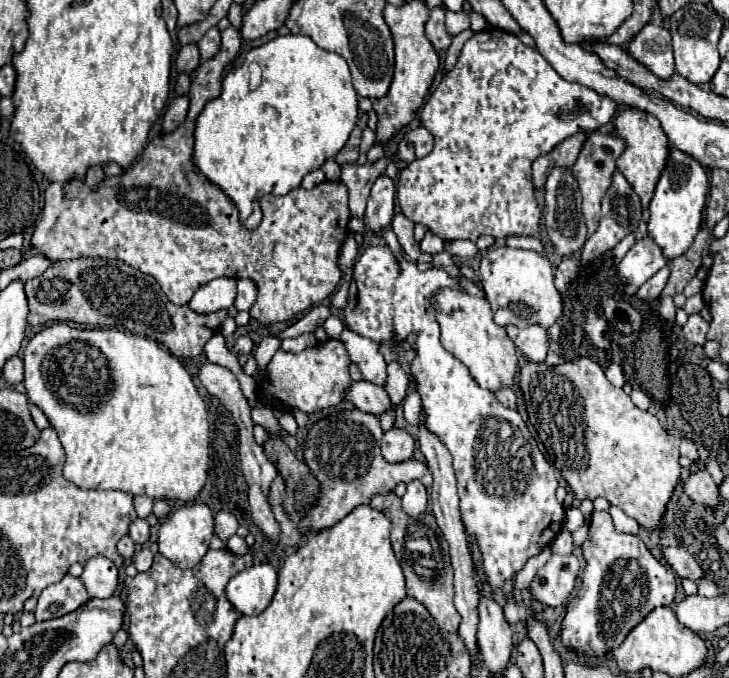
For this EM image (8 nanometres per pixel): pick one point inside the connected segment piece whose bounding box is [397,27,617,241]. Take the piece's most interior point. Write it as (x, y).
(503, 105)

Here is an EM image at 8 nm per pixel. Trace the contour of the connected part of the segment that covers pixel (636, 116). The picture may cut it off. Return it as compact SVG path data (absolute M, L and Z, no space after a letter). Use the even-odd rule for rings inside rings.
M625 107L615 117L615 135L625 143L625 151L617 159L617 169L633 185L633 189L641 197L641 205L645 209L645 207L649 207L655 185L657 185L659 175L665 167L667 153L669 153L669 139L663 133L661 123L651 113L641 111L641 109L633 109L633 107Z

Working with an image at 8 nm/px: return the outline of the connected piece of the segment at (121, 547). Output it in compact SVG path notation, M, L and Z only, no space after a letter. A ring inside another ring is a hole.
M125 535L125 537L117 543L117 551L119 551L119 555L121 555L121 557L125 557L125 559L131 559L131 557L133 557L135 543L131 541L131 537L129 537L129 535Z

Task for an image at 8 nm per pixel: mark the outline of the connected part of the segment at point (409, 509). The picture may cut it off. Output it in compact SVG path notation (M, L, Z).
M411 481L407 485L407 493L403 495L403 511L409 517L419 517L427 507L427 491L419 481Z

